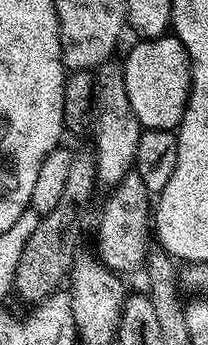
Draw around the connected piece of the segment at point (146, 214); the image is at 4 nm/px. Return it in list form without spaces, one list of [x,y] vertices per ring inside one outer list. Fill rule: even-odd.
[[[135,169],[129,171],[117,187],[111,190],[104,213],[100,217],[100,229],[96,241],[100,252],[98,257],[112,271],[136,271],[145,266],[148,253],[154,243],[154,199],[146,189],[142,177]]]

